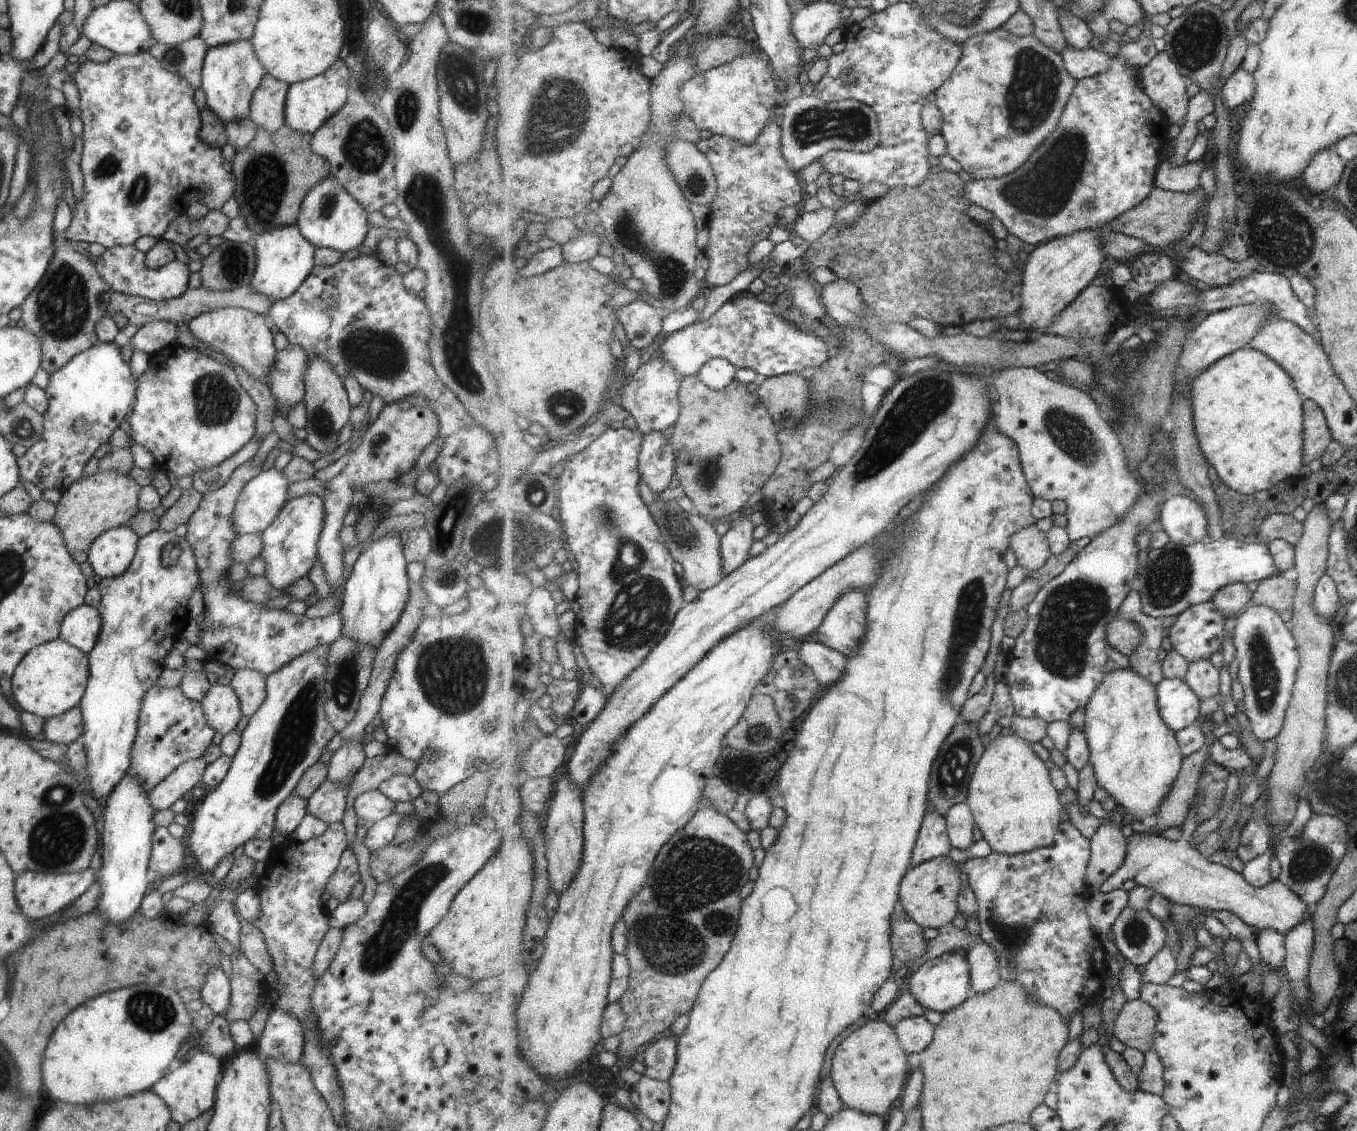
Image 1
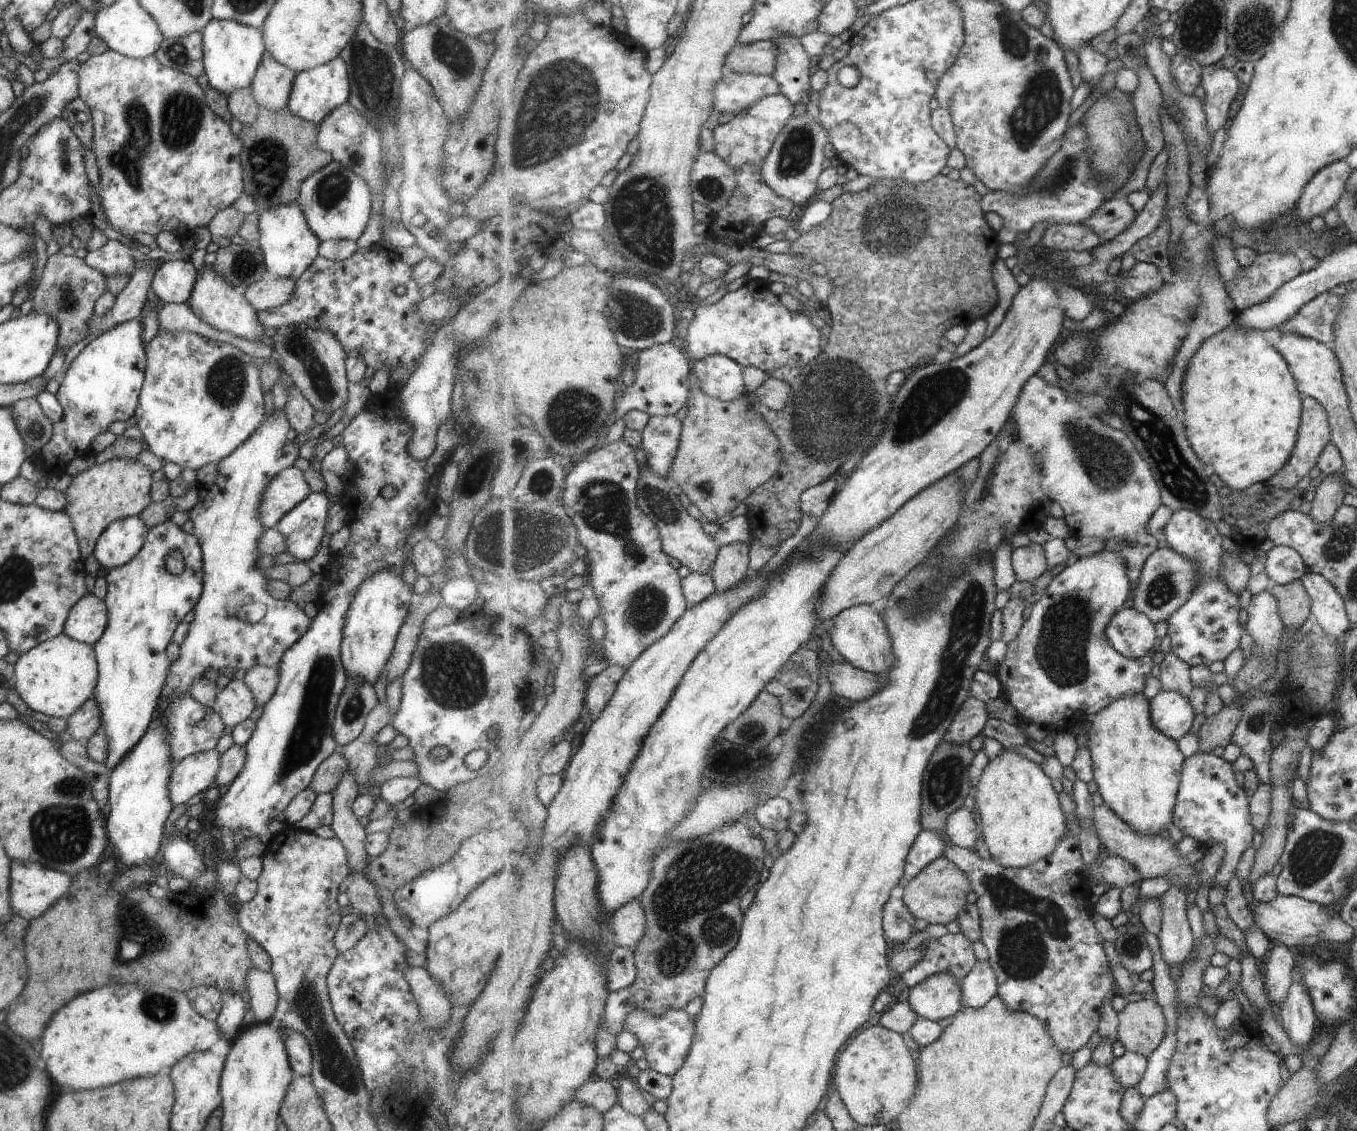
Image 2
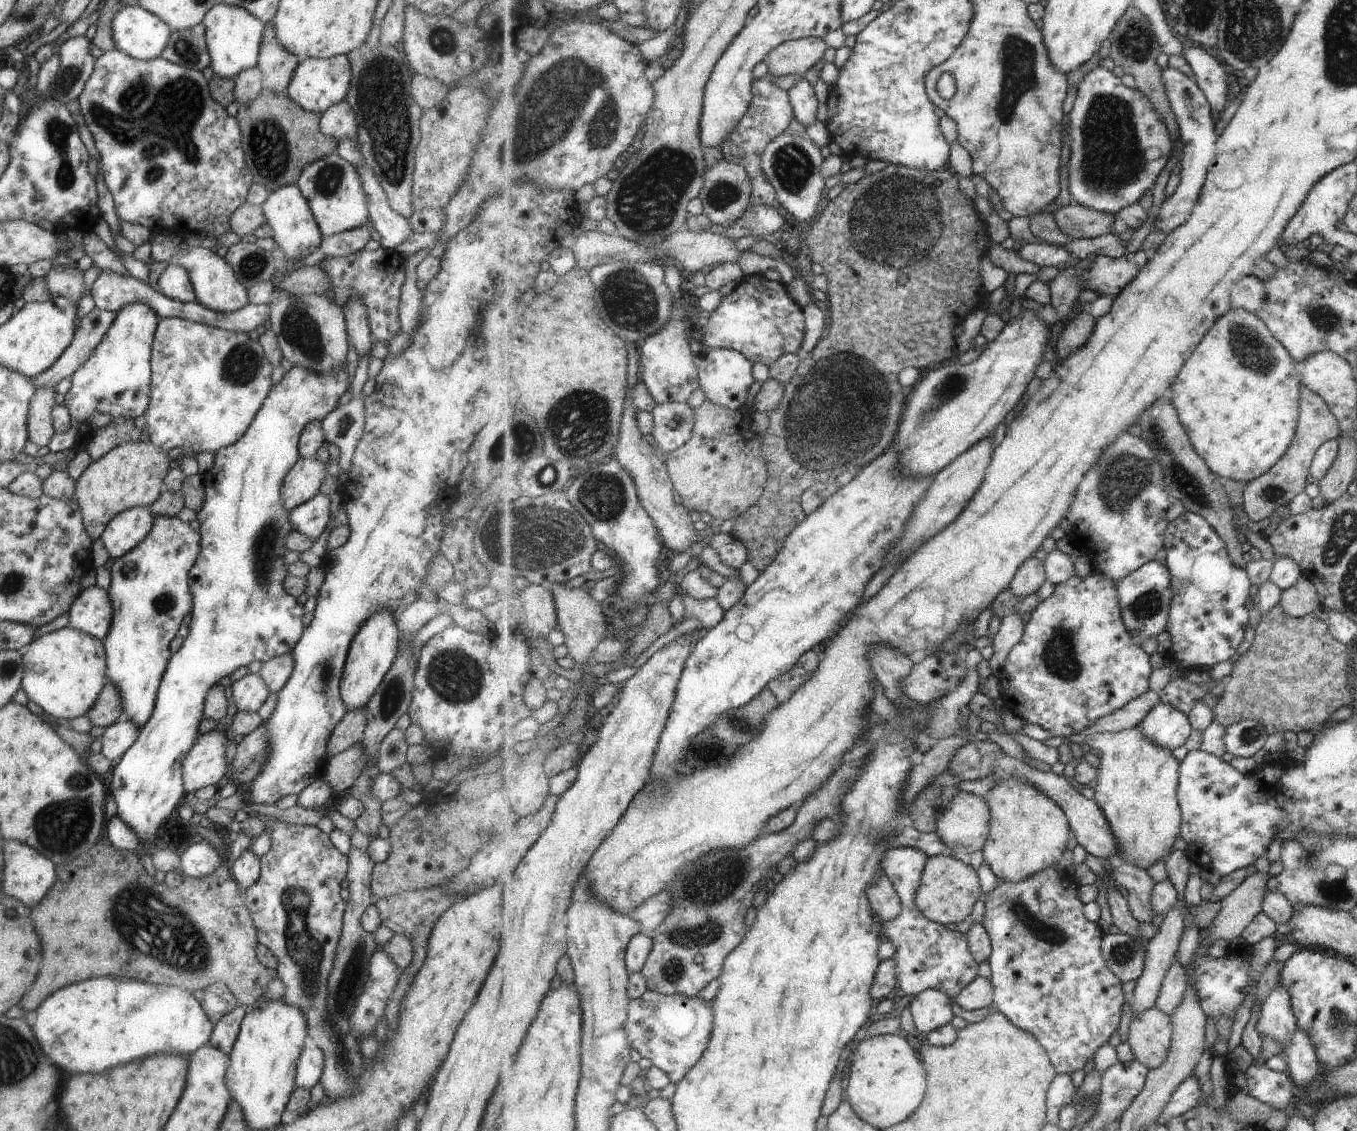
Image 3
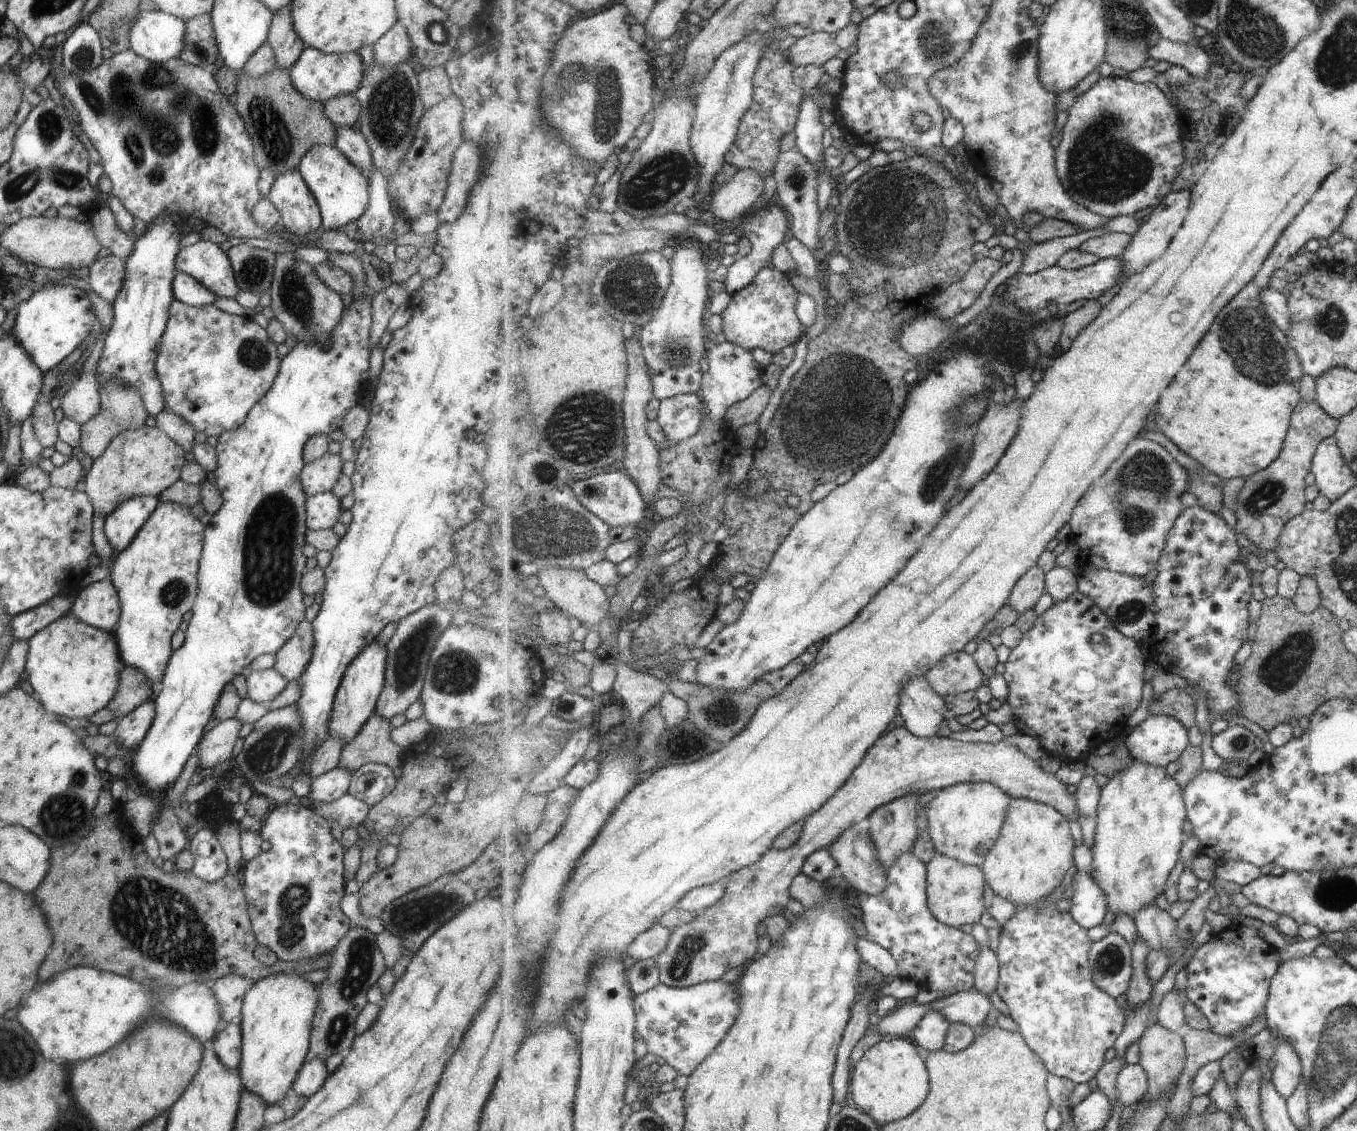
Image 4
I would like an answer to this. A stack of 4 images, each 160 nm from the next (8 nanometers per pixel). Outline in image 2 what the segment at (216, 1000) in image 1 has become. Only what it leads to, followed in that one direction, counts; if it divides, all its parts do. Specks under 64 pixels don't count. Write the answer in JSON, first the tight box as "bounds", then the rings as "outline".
{"bounds":[214,991,247,1041],"outline":[[[221,991],[221,1008],[214,1018],[220,1038],[231,1041],[242,1028],[242,1018],[247,1011],[240,995],[232,991]]]}

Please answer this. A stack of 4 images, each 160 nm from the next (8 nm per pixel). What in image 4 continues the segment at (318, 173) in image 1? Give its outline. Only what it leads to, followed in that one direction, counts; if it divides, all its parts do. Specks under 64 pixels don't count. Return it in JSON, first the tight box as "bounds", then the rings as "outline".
{"bounds":[234,67,336,177],"outline":[[[274,67],[257,78],[237,71],[234,106],[251,139],[257,168],[270,170],[275,177],[295,169],[309,147],[334,143],[336,128],[324,115],[324,103],[305,98],[293,86],[288,69]]]}

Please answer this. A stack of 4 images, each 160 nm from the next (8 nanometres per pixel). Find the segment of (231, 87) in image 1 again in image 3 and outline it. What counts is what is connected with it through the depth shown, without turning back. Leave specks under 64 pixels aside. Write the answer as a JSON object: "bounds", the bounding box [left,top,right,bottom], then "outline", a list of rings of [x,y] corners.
{"bounds":[202,3,264,78],"outline":[[[215,3],[202,18],[206,47],[213,73],[221,78],[235,77],[244,68],[256,64],[264,24],[244,8]]]}

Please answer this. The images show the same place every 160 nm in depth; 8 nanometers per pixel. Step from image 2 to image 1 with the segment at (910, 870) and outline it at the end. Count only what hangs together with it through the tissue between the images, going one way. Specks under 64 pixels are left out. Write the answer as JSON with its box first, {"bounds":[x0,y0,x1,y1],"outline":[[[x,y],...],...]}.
{"bounds":[913,807,953,866],"outline":[[[932,807],[929,808],[913,851],[913,866],[947,856],[953,847],[948,835],[946,817]]]}

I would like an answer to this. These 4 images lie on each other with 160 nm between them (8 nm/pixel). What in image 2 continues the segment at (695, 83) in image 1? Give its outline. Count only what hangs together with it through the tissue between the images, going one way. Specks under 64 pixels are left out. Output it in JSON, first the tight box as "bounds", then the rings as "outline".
{"bounds":[714,71,781,117],"outline":[[[726,71],[716,86],[714,111],[720,115],[737,112],[733,115],[736,117],[760,101],[760,98],[779,93],[781,87],[774,76]]]}

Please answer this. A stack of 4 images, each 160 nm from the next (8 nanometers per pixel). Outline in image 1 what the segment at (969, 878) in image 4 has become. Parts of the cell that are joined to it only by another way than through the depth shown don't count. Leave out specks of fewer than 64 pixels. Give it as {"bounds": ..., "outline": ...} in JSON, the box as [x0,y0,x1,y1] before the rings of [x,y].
{"bounds":[900,856,963,929],"outline":[[[949,856],[910,867],[901,883],[900,901],[917,924],[924,929],[941,929],[957,916],[958,900],[963,890],[962,871],[961,864],[954,862]]]}

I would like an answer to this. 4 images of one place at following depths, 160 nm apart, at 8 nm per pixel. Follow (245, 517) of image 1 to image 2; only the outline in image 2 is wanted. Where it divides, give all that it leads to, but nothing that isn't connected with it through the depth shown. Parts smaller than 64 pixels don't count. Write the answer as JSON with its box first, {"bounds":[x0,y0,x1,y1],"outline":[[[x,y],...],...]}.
{"bounds":[258,467,309,529],"outline":[[[293,467],[280,470],[265,487],[258,506],[258,517],[265,529],[270,529],[280,518],[301,502],[309,493],[304,474]]]}

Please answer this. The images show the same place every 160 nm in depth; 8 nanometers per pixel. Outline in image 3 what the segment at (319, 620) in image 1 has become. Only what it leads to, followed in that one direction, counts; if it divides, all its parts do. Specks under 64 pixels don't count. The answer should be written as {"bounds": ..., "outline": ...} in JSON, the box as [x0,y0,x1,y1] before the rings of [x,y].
{"bounds":[106,361,350,840],"outline":[[[345,361],[332,373],[316,373],[293,365],[269,389],[241,438],[233,444],[218,448],[214,452],[211,468],[202,472],[204,501],[195,514],[199,522],[200,549],[196,561],[187,572],[192,594],[187,635],[182,639],[179,650],[171,653],[166,662],[152,713],[140,728],[133,744],[114,762],[111,782],[106,786],[109,797],[116,802],[116,815],[133,829],[138,840],[153,838],[159,824],[185,798],[182,760],[198,736],[204,696],[208,688],[239,666],[247,666],[253,660],[264,663],[274,656],[290,652],[303,632],[302,604],[285,592],[282,585],[288,567],[282,559],[282,552],[286,550],[284,538],[293,528],[288,517],[289,511],[282,505],[280,490],[288,470],[300,459],[298,440],[301,430],[308,422],[320,422],[337,407],[337,400],[345,390],[350,389],[350,384]]]}

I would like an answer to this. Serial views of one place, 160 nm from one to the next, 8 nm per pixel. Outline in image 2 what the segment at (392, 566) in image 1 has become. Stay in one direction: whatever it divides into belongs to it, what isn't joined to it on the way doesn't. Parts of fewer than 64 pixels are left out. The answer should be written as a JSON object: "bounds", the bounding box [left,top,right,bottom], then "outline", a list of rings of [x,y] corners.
{"bounds":[340,569,413,684],"outline":[[[379,569],[369,575],[349,603],[340,642],[340,659],[349,679],[373,684],[381,674],[411,605],[413,594],[396,572]]]}

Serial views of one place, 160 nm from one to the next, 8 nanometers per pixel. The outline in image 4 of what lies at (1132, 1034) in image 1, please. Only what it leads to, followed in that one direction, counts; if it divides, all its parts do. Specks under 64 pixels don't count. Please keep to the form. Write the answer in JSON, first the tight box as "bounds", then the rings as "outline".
{"bounds":[1139,1022,1188,1101],"outline":[[[1158,1022],[1145,1031],[1139,1044],[1142,1052],[1140,1064],[1147,1071],[1149,1081],[1149,1090],[1144,1096],[1145,1100],[1157,1101],[1167,1094],[1171,1094],[1171,1098],[1173,1098],[1188,1058],[1184,1038]]]}

